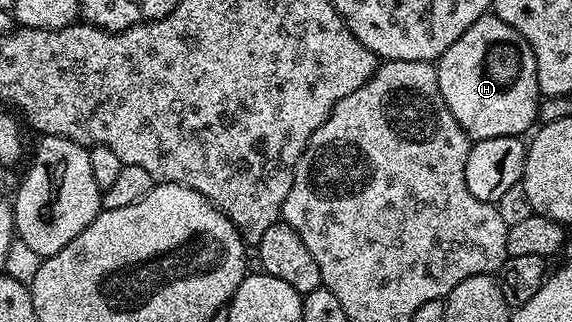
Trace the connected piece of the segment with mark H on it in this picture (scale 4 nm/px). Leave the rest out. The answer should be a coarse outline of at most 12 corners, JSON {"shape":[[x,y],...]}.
{"shape":[[480,16],[436,61],[470,141],[538,123],[535,54]]}

